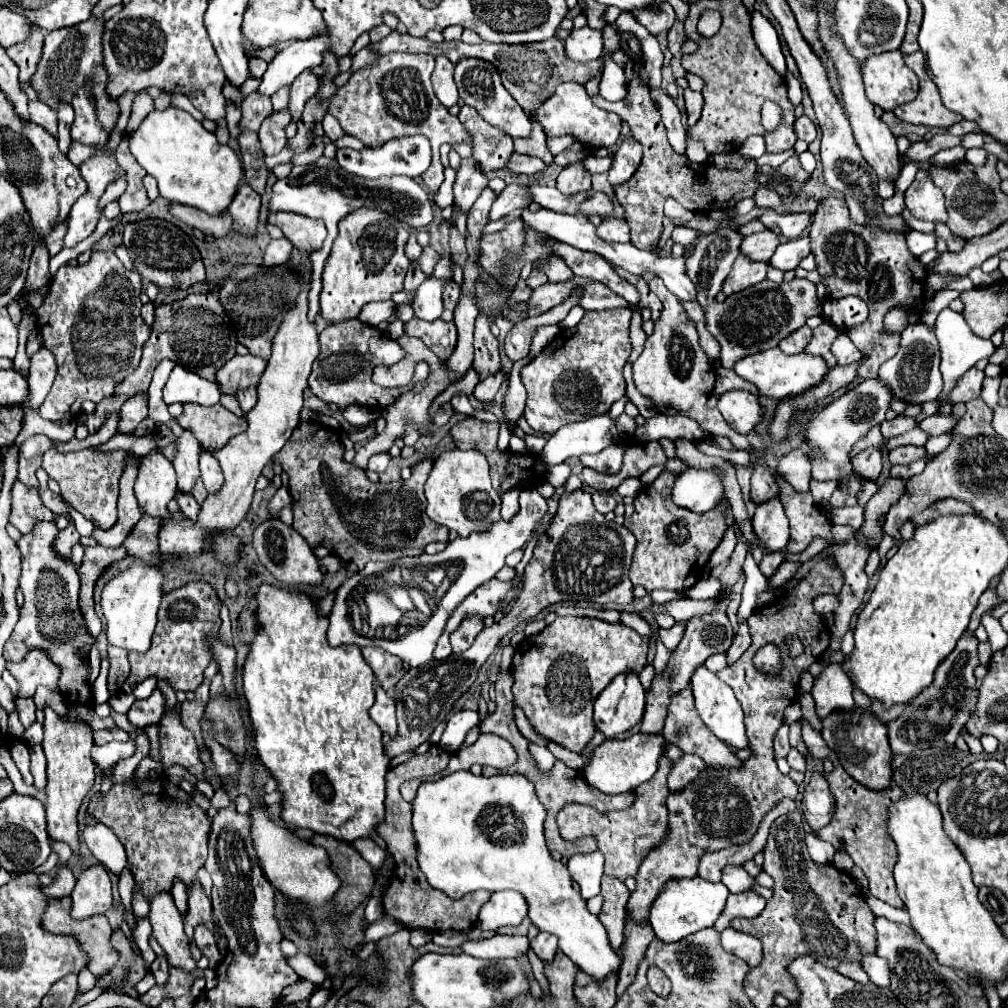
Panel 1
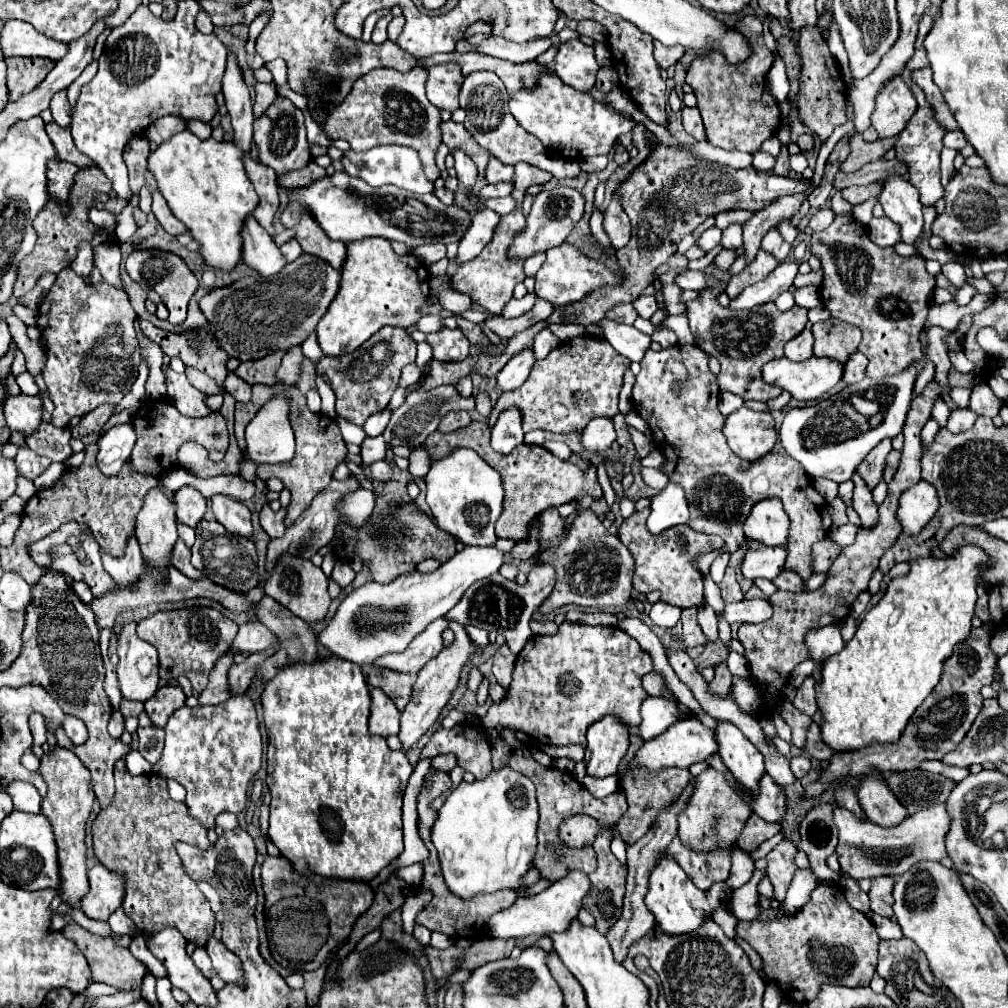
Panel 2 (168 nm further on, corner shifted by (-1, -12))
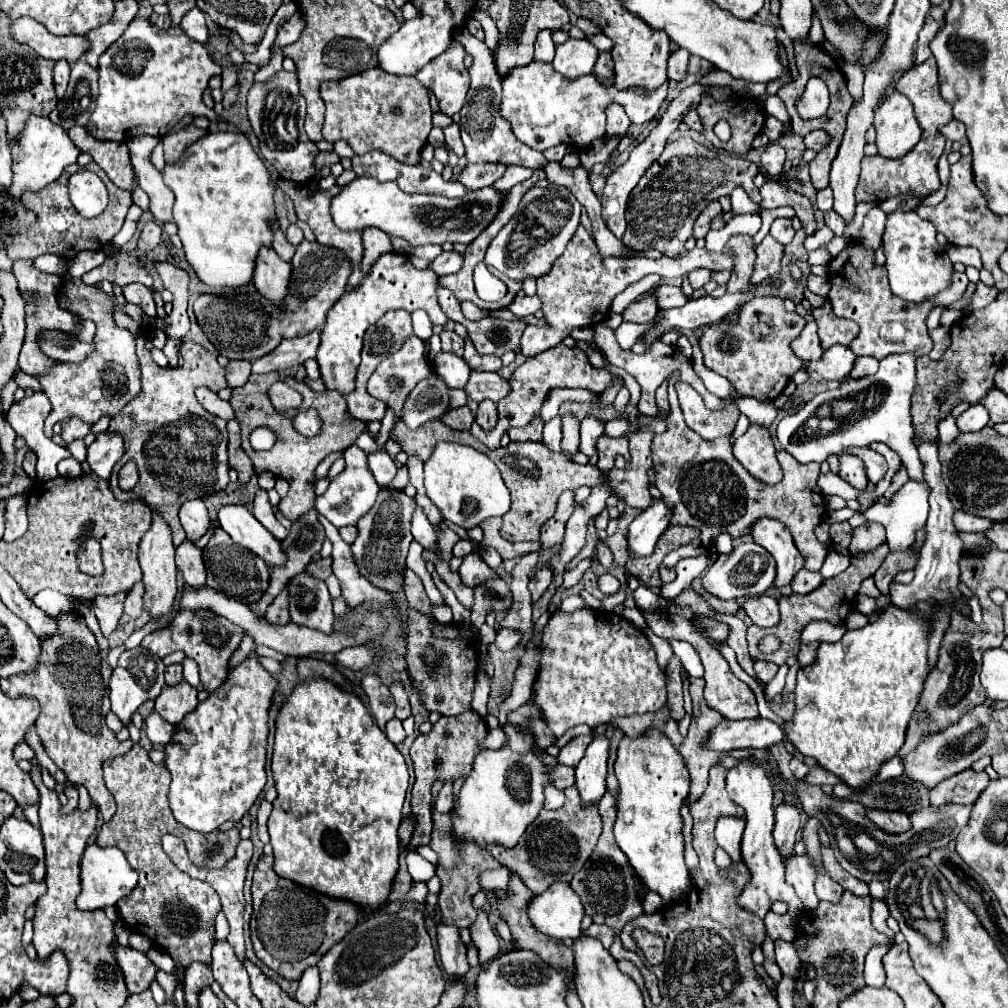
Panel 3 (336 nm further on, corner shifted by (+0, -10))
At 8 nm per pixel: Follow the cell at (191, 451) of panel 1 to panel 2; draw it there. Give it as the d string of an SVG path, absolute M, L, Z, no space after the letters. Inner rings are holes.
M182 487L174 493L174 503L176 503L176 517L178 521L196 527L196 523L204 517L206 513L206 499L202 497L202 493L194 487Z

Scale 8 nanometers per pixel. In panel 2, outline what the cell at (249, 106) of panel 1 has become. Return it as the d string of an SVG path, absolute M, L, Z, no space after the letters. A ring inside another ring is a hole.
M258 83L256 85L256 99L254 99L253 112L254 117L262 117L268 109L268 105L272 105L272 101L276 99L276 85L274 83Z

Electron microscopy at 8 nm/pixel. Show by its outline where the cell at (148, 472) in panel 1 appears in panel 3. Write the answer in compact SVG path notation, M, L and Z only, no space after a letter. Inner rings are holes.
M153 515L151 529L143 535L139 543L139 563L143 569L143 585L145 585L145 595L143 595L143 607L149 611L151 619L159 617L171 617L173 615L173 603L177 595L177 579L175 579L175 547L171 541L171 529L163 521L163 517Z

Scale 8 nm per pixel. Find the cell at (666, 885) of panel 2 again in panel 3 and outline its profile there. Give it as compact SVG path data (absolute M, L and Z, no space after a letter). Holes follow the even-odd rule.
M651 727L651 731L645 731L639 737L623 737L617 749L615 759L615 777L619 783L619 795L617 795L617 819L613 825L615 841L621 847L621 851L627 855L631 867L639 875L639 879L653 891L657 891L665 903L681 899L691 881L687 873L687 865L683 861L683 817L681 817L681 805L689 795L689 771L685 765L683 755L671 745L671 741Z

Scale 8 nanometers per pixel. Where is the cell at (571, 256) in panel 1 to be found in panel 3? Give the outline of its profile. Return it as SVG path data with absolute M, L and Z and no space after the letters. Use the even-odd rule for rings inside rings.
M659 285L655 289L659 309L669 309L669 307L683 307L683 303L689 301L683 290L673 285Z

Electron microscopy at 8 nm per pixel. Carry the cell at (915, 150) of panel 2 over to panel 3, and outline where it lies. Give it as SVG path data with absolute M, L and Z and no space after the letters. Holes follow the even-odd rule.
M927 131L927 135L921 135L921 141L901 159L885 159L879 155L863 157L861 161L861 177L859 185L855 189L857 201L873 201L881 203L883 199L895 197L897 193L909 193L915 191L919 197L927 197L935 189L939 189L939 175L937 175L937 161L943 153L945 137L935 135L935 131Z

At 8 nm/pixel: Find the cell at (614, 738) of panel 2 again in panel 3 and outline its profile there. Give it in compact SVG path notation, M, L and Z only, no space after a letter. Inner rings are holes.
M599 735L593 739L593 743L587 747L585 757L575 767L575 787L585 807L599 801L605 793L607 757L609 741L603 735Z

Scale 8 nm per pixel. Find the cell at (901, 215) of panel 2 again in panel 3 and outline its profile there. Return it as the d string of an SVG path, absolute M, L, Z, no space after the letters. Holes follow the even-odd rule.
M895 211L887 217L883 235L883 253L887 257L885 269L889 275L891 291L911 303L923 303L951 285L953 265L947 259L945 247L937 243L937 231L931 221L921 219L915 211Z

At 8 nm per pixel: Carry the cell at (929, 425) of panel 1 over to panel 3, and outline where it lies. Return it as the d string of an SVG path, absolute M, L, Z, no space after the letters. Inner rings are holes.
M981 403L971 405L971 407L957 419L957 427L959 427L963 433L979 431L979 429L983 429L987 423L989 423L989 411L987 411Z

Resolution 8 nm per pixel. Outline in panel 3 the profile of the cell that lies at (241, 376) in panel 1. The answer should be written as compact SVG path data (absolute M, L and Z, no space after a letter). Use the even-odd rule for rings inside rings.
M315 329L301 337L283 339L283 343L275 351L253 361L253 373L271 373L303 365L307 359L315 357L319 347L319 333L321 331Z

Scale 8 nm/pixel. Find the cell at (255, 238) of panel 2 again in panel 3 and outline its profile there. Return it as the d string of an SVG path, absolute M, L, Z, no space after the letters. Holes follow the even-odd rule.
M263 249L259 253L253 283L257 291L277 307L283 307L283 299L289 291L289 277L291 263L279 259L279 255L275 255L273 249Z

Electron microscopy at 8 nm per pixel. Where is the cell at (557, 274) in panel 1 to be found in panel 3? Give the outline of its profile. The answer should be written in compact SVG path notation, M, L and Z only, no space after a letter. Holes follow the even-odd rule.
M583 225L577 227L573 239L567 243L565 253L555 261L553 269L549 275L537 279L537 295L543 303L543 315L545 315L545 327L541 325L529 325L521 337L521 353L525 357L535 357L541 351L559 345L565 337L569 337L569 333L579 327L593 327L597 323L601 323L609 311L611 311L611 301L617 293L621 293L627 285L639 281L641 277L649 275L649 273L657 273L665 279L679 279L683 275L687 275L689 271L697 269L697 267L705 267L711 271L719 271L719 269L727 269L733 271L733 255L709 255L705 249L695 247L693 251L687 251L687 255L683 255L681 259L649 259L649 257L635 257L635 259L611 259L611 257L603 257L599 255L591 235L585 231Z

